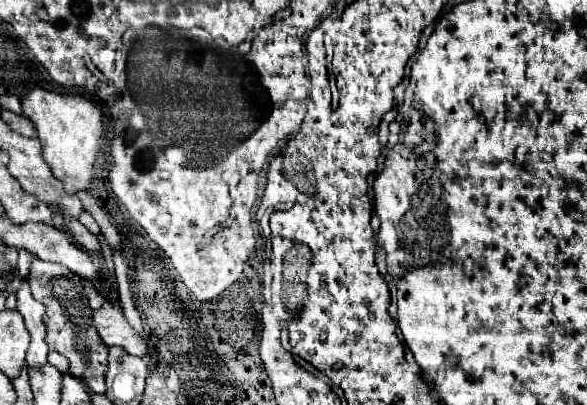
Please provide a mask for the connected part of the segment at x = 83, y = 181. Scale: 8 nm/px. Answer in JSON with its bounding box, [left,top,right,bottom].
[21,87,103,194]

